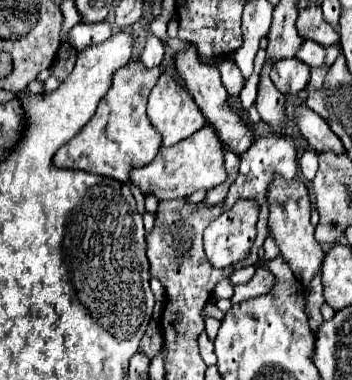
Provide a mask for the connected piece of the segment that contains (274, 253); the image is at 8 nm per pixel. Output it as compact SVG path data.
M268 235L268 237L266 237L266 243L264 243L264 257L258 261L258 265L264 265L264 261L274 259L274 257L278 257L278 255L280 255L278 245L276 245L276 243L274 243L274 239Z

